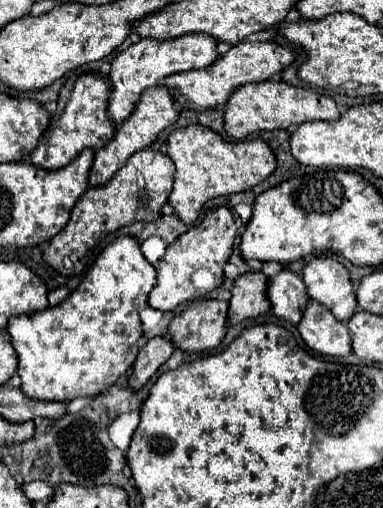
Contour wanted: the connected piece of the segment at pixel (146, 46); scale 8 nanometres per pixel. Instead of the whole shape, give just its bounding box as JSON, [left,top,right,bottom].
[108,34,218,124]

